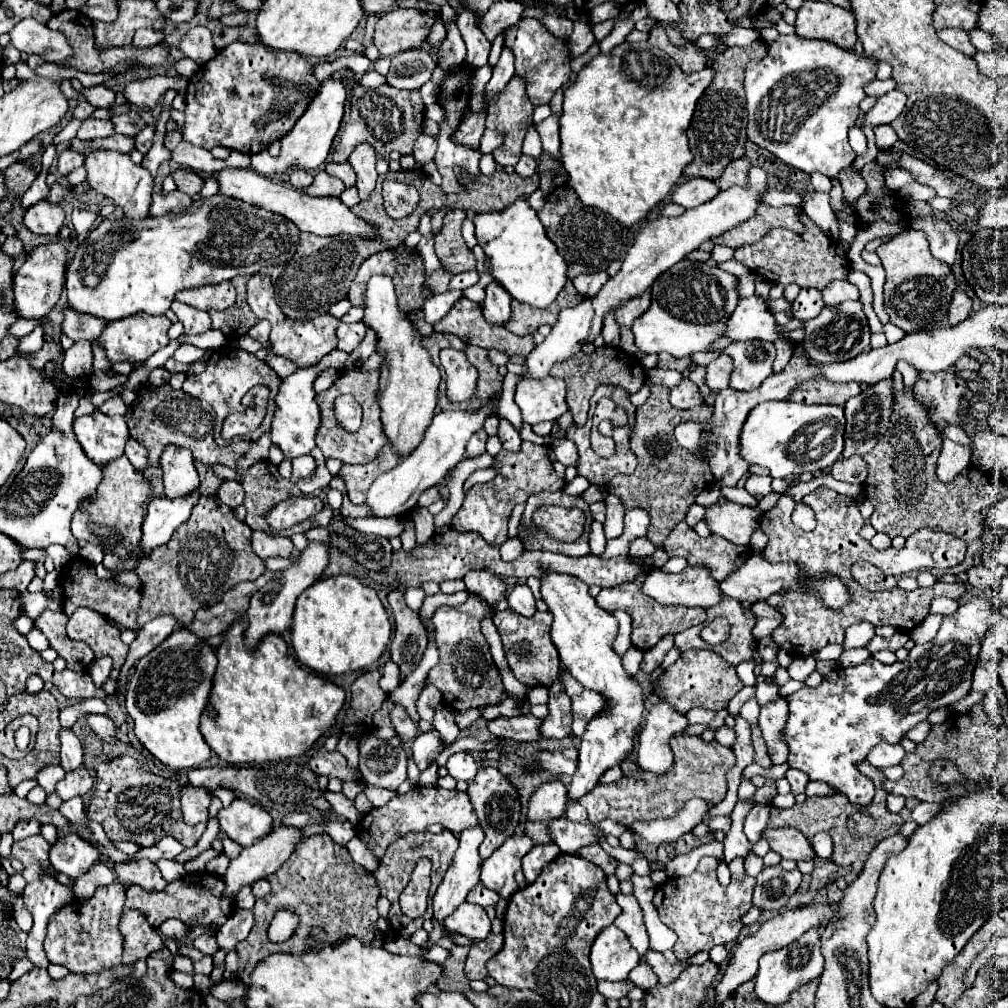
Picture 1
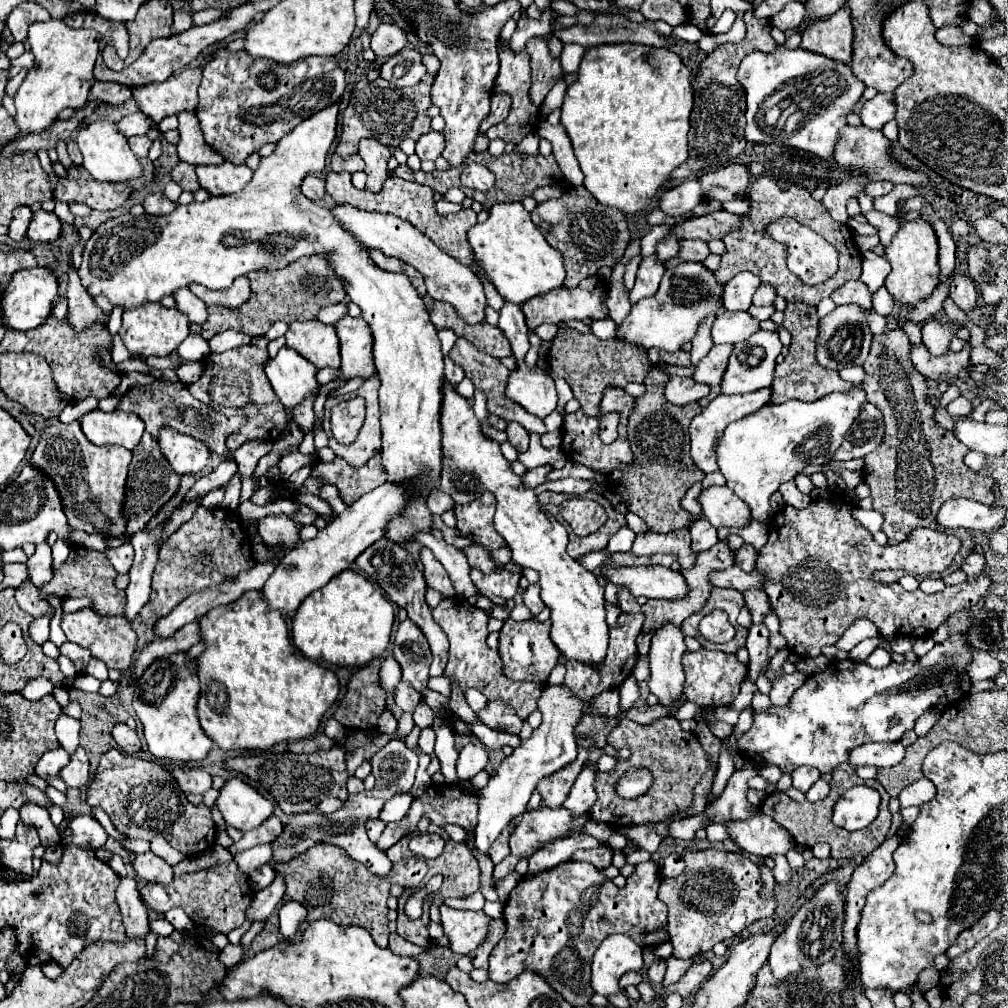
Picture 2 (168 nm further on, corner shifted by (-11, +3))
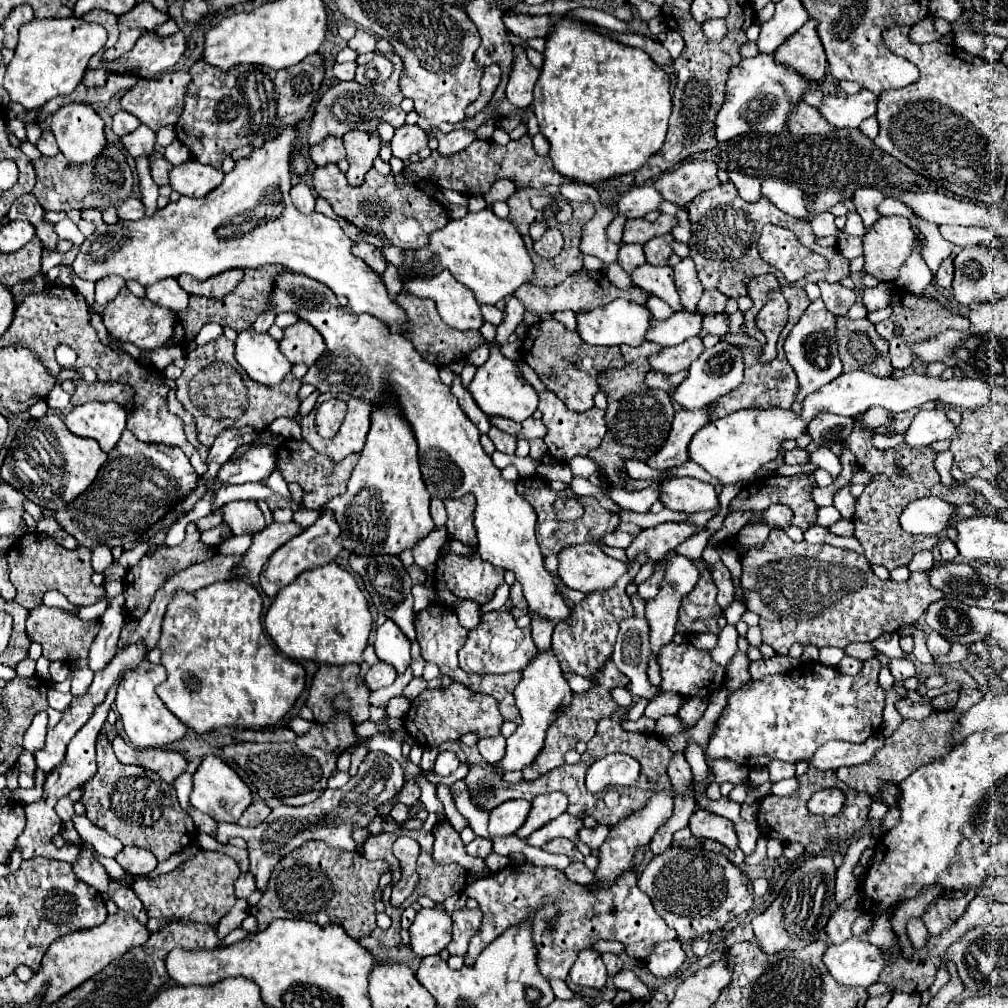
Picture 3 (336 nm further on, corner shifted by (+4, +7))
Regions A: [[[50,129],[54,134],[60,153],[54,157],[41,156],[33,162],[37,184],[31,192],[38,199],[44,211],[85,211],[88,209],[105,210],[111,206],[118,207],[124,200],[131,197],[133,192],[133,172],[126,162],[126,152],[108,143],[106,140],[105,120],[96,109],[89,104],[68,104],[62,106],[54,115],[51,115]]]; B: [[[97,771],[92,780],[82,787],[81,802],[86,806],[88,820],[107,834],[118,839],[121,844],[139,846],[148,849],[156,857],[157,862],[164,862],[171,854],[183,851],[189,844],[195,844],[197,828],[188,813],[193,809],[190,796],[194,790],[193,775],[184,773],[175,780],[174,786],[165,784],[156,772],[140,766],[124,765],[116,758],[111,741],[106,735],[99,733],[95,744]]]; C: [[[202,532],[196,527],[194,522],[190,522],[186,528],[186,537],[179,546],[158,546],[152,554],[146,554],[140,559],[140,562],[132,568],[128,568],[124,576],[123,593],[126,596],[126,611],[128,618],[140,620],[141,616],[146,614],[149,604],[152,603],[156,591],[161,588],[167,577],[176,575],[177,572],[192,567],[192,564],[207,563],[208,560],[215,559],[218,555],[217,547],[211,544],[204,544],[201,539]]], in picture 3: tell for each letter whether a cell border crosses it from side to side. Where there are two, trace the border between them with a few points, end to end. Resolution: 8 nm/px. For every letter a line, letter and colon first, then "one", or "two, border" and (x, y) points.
A: two, border (108, 143), (103, 149), (102, 154), (91, 162), (72, 163), (60, 153)
B: two, border (173, 786), (177, 802), (187, 812)
C: one

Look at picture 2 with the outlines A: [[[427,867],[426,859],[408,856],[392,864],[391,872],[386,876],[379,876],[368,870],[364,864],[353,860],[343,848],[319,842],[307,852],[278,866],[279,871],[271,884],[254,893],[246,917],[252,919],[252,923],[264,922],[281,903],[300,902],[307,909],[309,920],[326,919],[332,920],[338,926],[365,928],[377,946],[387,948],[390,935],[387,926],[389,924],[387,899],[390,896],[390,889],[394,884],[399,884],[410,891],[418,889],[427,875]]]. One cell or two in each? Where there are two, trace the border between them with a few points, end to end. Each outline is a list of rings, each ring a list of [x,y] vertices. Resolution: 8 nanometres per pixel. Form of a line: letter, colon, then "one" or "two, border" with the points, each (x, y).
A: two, border (280, 871), (285, 882), (282, 902)

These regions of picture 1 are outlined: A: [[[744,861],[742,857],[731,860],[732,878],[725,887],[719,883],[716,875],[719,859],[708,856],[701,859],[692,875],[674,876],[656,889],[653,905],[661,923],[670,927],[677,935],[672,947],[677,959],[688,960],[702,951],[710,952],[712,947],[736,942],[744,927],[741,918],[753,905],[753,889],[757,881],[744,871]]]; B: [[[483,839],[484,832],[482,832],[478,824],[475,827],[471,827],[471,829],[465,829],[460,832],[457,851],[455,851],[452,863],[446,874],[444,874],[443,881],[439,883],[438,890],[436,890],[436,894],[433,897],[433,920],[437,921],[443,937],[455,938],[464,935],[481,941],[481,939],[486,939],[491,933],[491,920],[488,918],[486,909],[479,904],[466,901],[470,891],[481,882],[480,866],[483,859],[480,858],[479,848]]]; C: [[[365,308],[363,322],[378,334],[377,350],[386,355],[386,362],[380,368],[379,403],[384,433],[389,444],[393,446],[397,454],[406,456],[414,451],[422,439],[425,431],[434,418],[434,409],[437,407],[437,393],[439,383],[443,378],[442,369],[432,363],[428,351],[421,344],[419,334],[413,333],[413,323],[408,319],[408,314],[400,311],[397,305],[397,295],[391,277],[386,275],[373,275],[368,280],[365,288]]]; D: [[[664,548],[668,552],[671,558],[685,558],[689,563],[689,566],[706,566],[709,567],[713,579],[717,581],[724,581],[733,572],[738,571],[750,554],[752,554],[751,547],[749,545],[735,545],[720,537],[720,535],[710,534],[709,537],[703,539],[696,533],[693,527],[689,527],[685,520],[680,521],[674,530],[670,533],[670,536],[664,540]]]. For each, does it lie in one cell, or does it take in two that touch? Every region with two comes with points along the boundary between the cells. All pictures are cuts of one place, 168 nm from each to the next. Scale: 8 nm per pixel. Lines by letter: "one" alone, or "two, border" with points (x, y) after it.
A: one
B: two, border (466, 901), (462, 902), (444, 920), (444, 924), (449, 929), (461, 934)
C: one
D: one

